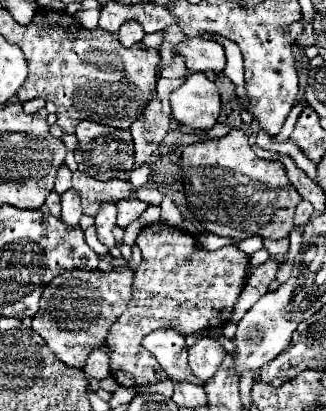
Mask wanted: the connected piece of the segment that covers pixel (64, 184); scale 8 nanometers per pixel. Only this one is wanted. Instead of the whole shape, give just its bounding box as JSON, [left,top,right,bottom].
[55,164,71,194]

